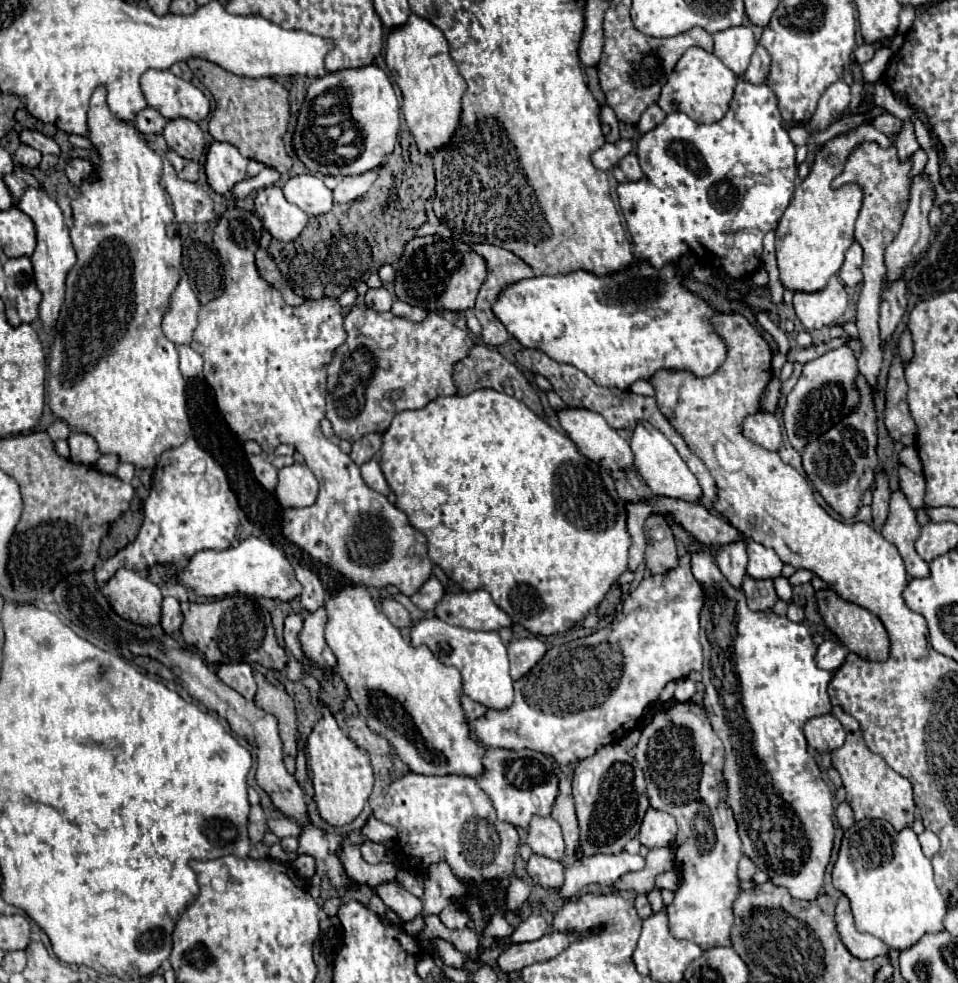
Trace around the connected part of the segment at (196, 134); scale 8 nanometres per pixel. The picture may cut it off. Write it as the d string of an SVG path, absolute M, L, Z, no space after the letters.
M172 119L164 127L164 139L172 151L180 157L198 161L204 151L204 135L200 127L190 119Z

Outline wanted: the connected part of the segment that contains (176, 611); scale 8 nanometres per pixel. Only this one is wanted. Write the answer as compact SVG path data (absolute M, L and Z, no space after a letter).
M164 597L162 603L162 627L168 635L172 635L174 631L180 629L182 625L182 611L180 611L180 603L174 597Z

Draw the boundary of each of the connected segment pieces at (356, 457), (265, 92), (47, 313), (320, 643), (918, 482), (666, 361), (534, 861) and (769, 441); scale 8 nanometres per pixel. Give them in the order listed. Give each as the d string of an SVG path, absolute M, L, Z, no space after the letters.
M378 433L364 435L362 439L354 441L350 457L352 457L352 461L354 461L356 465L362 465L364 461L370 461L370 459L378 457L378 451L380 451L380 447L382 447L382 437L380 437Z
M188 59L188 67L216 99L216 111L210 117L210 135L216 141L232 143L244 157L274 167L286 175L292 167L292 157L282 141L290 123L288 89L270 77L238 77L206 59Z
M28 189L24 193L24 197L20 199L18 207L34 221L34 227L36 227L38 245L36 245L36 251L32 253L30 259L32 259L32 265L34 265L36 285L42 293L38 319L40 319L44 331L50 331L50 329L56 327L58 313L60 313L62 303L64 303L64 281L66 281L66 275L68 275L70 267L76 263L76 255L74 255L74 249L72 249L72 241L70 241L68 227L64 223L64 215L62 215L60 207L42 189Z
M320 607L318 611L310 613L304 621L304 627L300 631L300 643L302 649L306 653L306 657L316 663L318 667L334 667L336 665L336 657L332 653L332 649L328 647L326 639L324 639L324 629L326 629L326 609Z
M900 465L898 477L900 477L900 489L906 493L910 505L914 509L922 509L924 507L924 477L906 469L904 465Z
M634 261L610 275L594 275L580 269L568 275L522 279L502 291L494 303L494 313L522 347L540 349L554 361L574 365L596 385L604 387L628 389L638 379L650 381L652 375L662 369L690 371L696 377L708 377L726 361L728 351L726 341L712 327L712 317L716 315L714 307L684 287L682 271L674 263L656 269L648 261Z
M532 855L528 861L528 875L544 889L560 891L564 885L564 865L560 861L552 861L542 855Z
M754 413L744 417L742 421L742 433L746 439L750 439L752 443L770 449L770 451L778 451L780 447L780 423L776 419L776 415L772 413Z

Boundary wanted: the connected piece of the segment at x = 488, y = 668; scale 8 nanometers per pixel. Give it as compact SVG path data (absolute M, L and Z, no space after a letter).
M432 615L410 627L410 641L412 645L426 645L440 663L456 667L464 679L464 695L490 709L508 709L512 705L512 679L508 673L510 663L498 631L472 631L448 625Z

